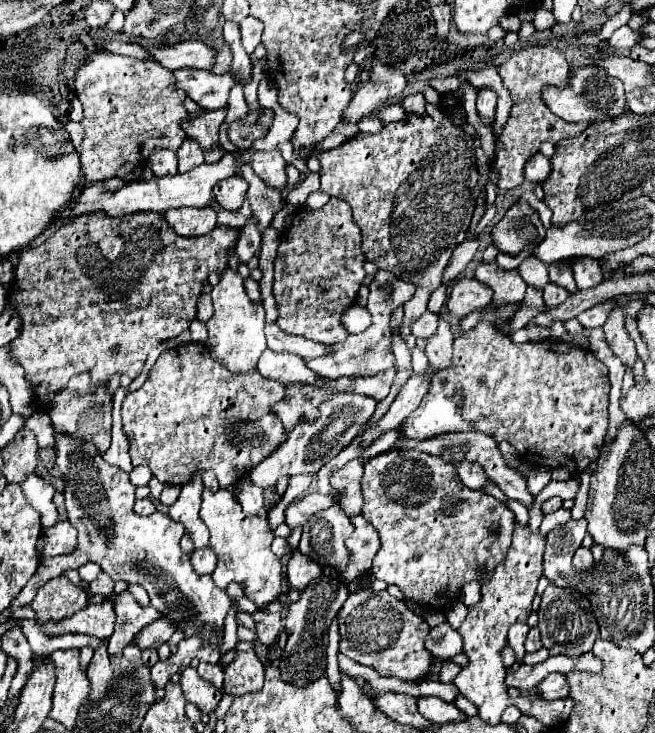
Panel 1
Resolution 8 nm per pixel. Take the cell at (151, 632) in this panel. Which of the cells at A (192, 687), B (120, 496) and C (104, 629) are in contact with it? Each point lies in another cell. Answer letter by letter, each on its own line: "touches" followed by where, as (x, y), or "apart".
A: apart
B: touches (171, 620)
C: apart

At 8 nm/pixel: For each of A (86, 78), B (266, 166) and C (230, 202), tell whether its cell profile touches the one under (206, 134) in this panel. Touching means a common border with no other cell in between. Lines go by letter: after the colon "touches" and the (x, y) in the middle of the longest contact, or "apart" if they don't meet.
A: touches (181, 125)
B: apart
C: apart

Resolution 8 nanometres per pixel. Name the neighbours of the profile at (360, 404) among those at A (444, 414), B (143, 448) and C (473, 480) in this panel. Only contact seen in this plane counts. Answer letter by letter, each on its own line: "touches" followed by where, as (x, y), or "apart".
A: apart
B: touches (269, 455)
C: apart

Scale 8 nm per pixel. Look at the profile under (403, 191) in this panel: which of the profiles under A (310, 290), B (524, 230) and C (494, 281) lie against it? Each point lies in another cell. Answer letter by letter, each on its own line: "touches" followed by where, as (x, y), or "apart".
A: touches (353, 222)
B: apart
C: apart

